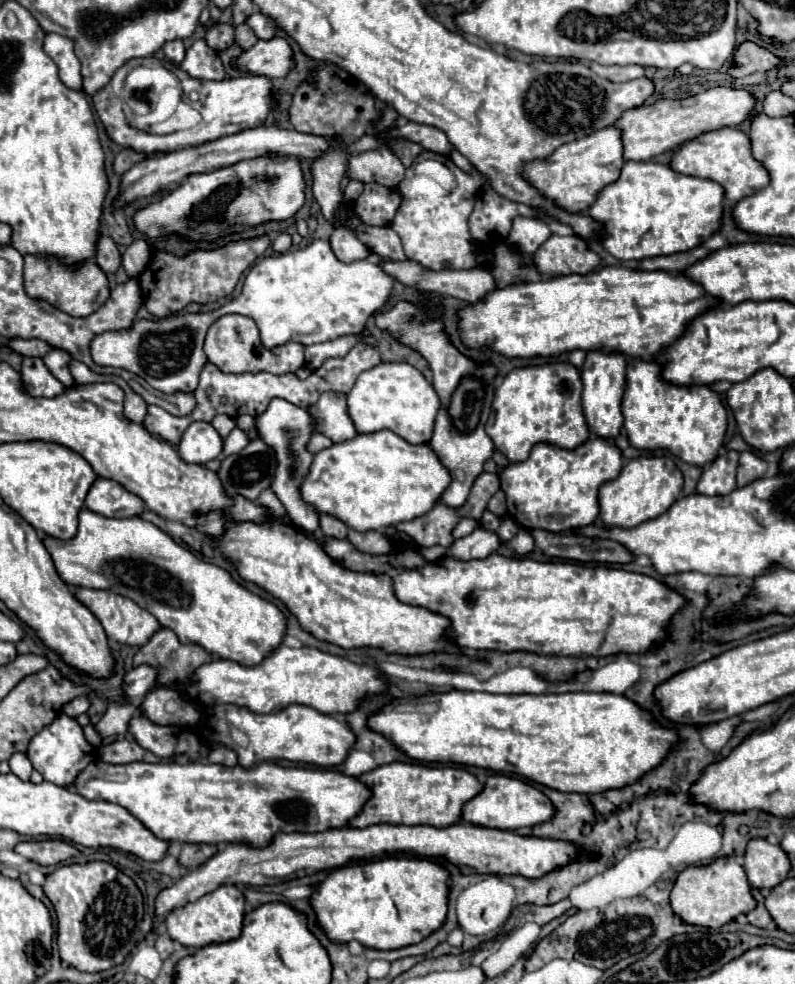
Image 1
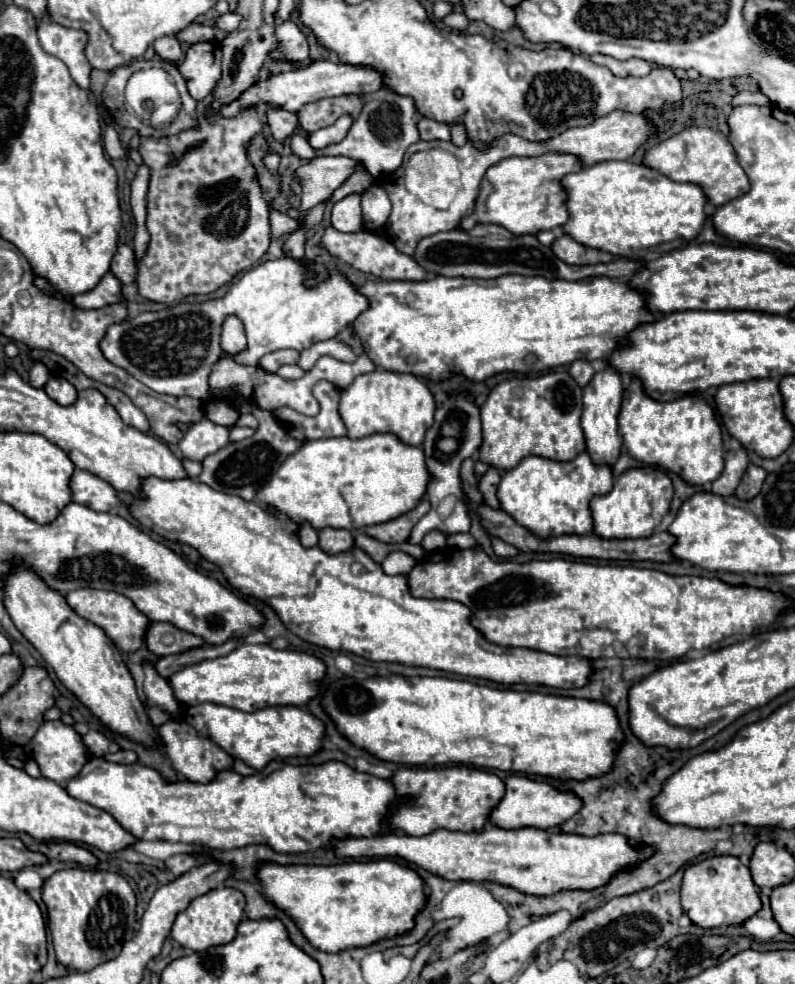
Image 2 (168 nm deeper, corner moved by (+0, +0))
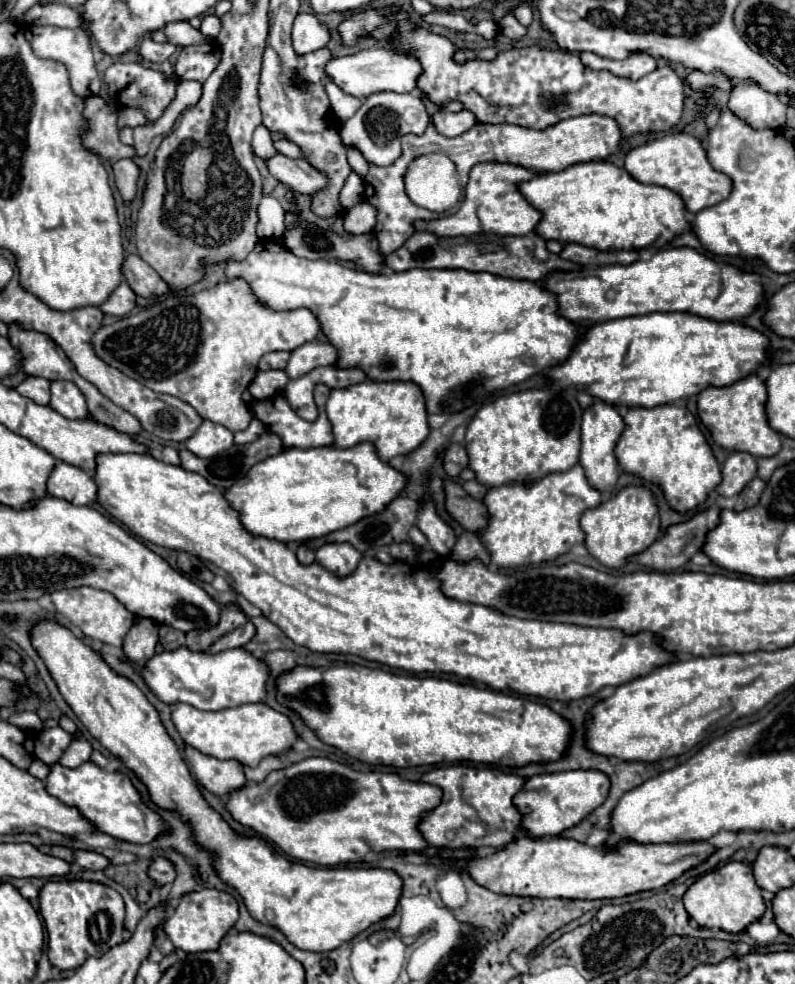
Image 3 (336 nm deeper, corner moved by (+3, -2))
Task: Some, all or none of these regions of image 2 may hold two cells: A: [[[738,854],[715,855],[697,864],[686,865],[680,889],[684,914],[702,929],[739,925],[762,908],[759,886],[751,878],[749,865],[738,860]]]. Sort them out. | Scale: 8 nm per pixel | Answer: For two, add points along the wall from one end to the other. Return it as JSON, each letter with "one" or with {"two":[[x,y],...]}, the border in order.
{"A":"one"}

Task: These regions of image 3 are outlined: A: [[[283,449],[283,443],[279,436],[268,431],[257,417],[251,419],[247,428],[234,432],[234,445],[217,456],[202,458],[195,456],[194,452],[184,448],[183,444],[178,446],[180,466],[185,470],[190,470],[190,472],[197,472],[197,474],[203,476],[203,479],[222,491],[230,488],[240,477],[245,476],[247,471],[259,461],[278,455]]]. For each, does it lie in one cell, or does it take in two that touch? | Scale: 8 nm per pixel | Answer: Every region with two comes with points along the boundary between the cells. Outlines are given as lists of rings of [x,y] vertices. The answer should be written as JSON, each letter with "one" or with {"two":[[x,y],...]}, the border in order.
{"A":{"two":[[267,430],[257,439],[248,443],[234,444]]}}

